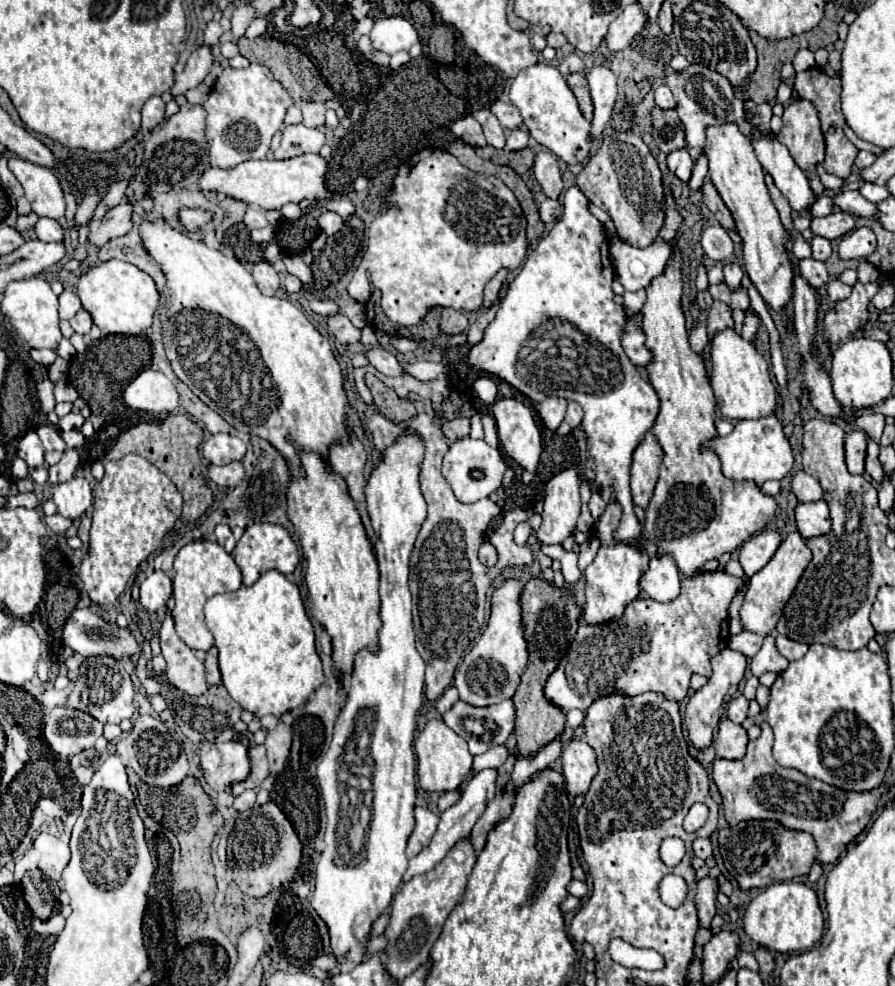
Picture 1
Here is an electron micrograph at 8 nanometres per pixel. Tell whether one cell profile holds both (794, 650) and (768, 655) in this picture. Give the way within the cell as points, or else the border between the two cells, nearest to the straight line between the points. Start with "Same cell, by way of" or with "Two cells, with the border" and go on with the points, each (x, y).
Two cells, with the border (774, 635), (778, 651), (790, 662)

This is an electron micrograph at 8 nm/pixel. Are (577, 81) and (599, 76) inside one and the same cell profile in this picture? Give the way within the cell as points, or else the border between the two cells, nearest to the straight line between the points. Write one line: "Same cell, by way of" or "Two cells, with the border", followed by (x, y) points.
Two cells, with the border (586, 73), (585, 76), (588, 80), (588, 85), (591, 91), (592, 103), (594, 106), (593, 119), (591, 121)

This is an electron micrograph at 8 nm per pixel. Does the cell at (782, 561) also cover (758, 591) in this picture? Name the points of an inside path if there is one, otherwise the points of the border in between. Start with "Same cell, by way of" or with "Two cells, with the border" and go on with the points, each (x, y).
Same cell, by way of (768, 576)

